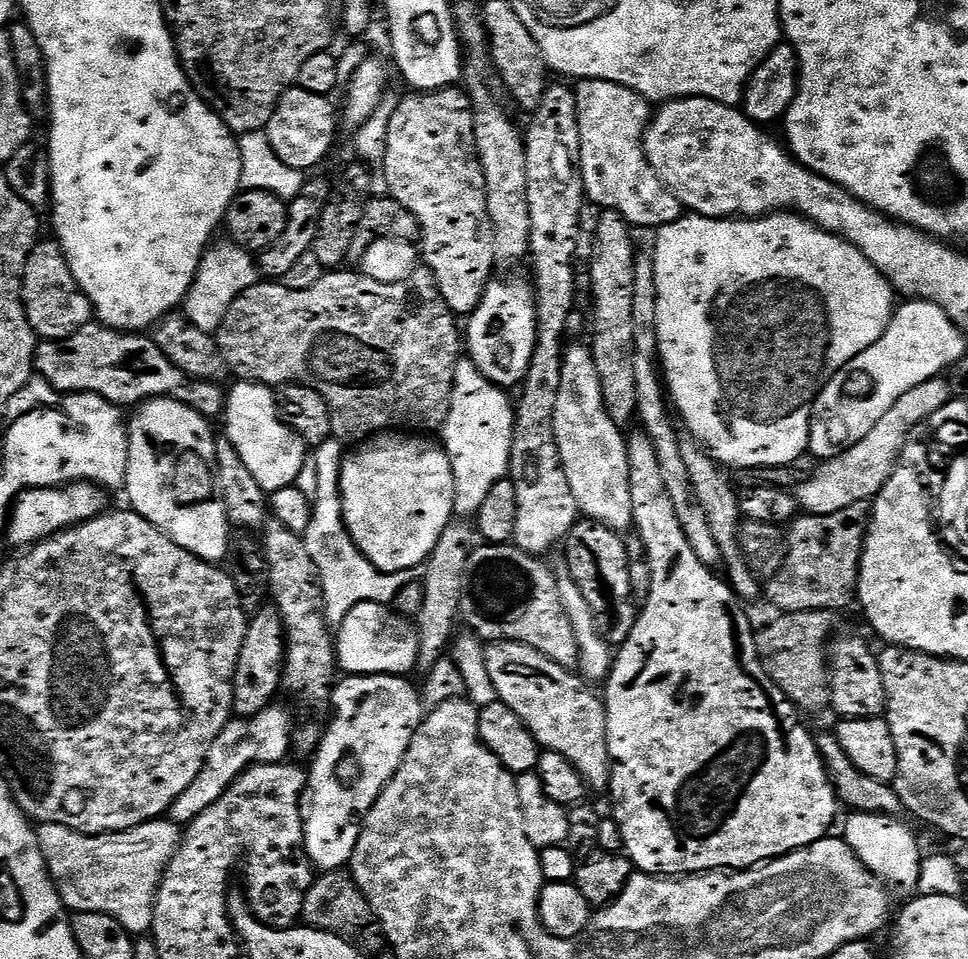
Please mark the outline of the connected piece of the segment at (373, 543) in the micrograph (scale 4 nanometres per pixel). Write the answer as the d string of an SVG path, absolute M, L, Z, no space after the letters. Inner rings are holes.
M385 430L377 432L357 443L356 448L340 461L340 501L344 511L344 525L350 538L380 572L411 573L425 563L436 545L441 543L440 535L454 520L456 491L454 470L443 443L427 440L427 435L413 434L408 430Z

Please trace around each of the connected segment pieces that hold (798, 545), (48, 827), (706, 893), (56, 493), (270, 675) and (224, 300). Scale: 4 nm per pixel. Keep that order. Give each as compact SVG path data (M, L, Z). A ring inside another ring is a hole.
M869 501L854 502L834 514L810 516L800 514L791 521L789 532L786 532L786 546L784 561L780 569L769 578L768 584L763 585L762 592L774 607L785 612L826 612L844 608L848 603L853 603L856 596L856 584L860 581L860 554L864 549L864 535L868 532L870 519Z
M168 818L147 820L124 832L103 832L101 836L87 836L84 832L75 832L61 824L40 824L36 828L44 861L64 907L73 913L104 912L107 916L113 916L129 934L144 934L151 929L156 893L164 879L165 868L180 845L181 833L181 825Z
M713 870L689 874L679 878L650 876L637 871L607 906L601 907L591 921L602 930L638 930L654 924L676 924L682 928L696 928L702 920L736 888L744 884L743 870Z
M77 482L65 484L59 488L28 488L15 497L10 509L6 531L8 540L16 550L24 550L29 546L60 532L63 528L71 528L75 524L99 516L109 507L104 497L105 489L99 484Z
M269 606L251 613L232 679L232 711L237 717L258 714L275 699L276 691L279 688L281 690L285 635L284 620L280 617L279 608Z
M236 242L231 243L213 243L205 251L188 290L188 295L184 298L183 315L187 316L191 324L198 326L198 330L203 332L214 334L220 328L220 323L223 322L224 315L233 301L246 289L253 288L258 283L258 264L256 268L251 254L244 249L244 246Z

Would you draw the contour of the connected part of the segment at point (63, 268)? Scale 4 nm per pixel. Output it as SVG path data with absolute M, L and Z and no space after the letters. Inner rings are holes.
M37 243L32 253L28 255L22 277L24 313L32 331L41 341L64 340L77 332L83 324L89 323L94 316L92 304L82 289L76 285L59 243L51 243Z

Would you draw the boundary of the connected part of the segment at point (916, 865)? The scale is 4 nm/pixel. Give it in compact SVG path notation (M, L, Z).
M852 812L844 824L842 838L854 850L854 854L895 895L908 898L919 886L922 853L916 845L916 836L895 816L881 816L878 812Z

